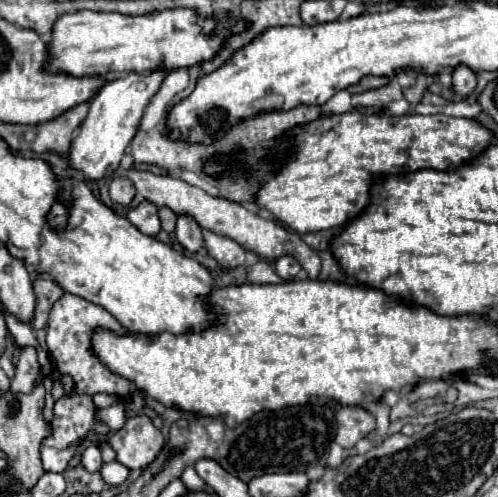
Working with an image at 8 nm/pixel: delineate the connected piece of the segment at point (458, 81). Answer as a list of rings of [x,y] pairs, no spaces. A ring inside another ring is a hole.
[[[460,65],[460,67],[454,69],[452,77],[454,77],[454,87],[452,89],[454,89],[456,95],[468,97],[476,89],[476,73],[472,69]]]

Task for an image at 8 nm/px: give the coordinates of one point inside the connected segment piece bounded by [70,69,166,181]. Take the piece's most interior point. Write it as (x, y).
(112, 122)

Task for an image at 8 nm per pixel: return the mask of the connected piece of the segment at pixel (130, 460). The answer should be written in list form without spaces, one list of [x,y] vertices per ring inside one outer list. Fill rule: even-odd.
[[[136,415],[130,417],[108,443],[116,451],[116,461],[128,469],[142,469],[156,459],[164,445],[164,437],[148,415]]]

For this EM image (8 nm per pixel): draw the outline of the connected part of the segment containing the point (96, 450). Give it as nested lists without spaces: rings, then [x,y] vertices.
[[[95,445],[87,447],[81,455],[81,464],[90,472],[98,472],[103,465],[100,448]]]

